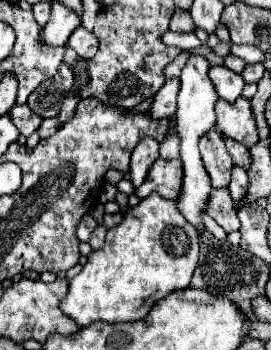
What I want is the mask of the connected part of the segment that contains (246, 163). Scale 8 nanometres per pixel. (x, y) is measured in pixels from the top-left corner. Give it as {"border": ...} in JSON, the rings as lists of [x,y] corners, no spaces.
{"border":[[[224,137],[224,143],[226,143],[226,149],[234,161],[234,165],[240,165],[240,167],[250,167],[250,155],[246,151],[246,147],[234,139],[228,139]]]}

